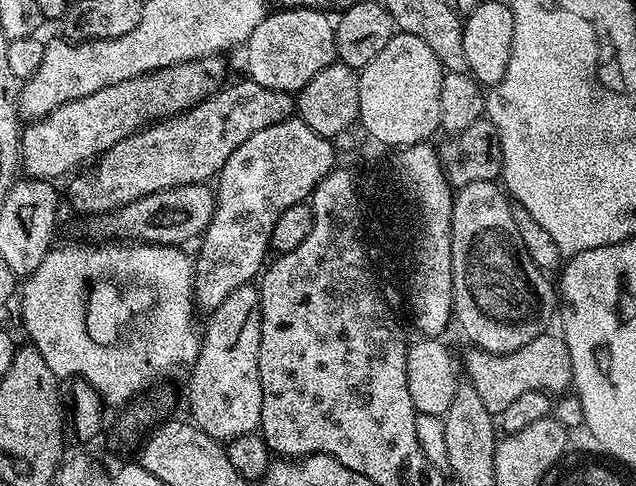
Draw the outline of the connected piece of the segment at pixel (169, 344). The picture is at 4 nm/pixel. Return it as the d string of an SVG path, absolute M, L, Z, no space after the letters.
M118 241L105 245L54 246L22 284L21 319L32 346L60 379L89 381L104 404L124 406L157 379L186 372L199 355L201 337L193 321L195 268L184 248L170 244Z

